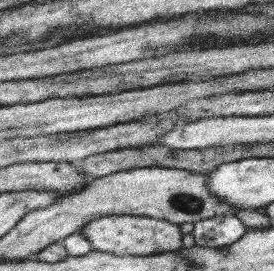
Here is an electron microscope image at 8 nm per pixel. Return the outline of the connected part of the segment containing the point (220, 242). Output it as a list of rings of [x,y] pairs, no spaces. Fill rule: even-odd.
[[[223,215],[195,222],[191,235],[200,247],[223,248],[236,243],[248,230],[235,215]]]

